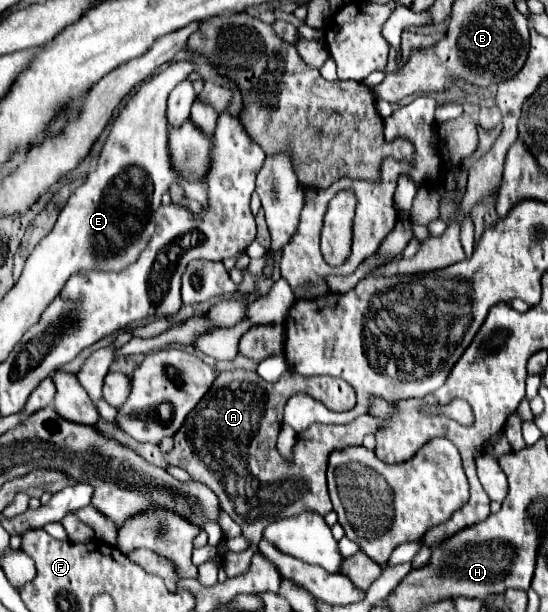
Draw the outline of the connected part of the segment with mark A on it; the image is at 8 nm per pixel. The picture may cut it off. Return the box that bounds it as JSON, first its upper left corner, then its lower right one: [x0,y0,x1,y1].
[98,370,382,552]

